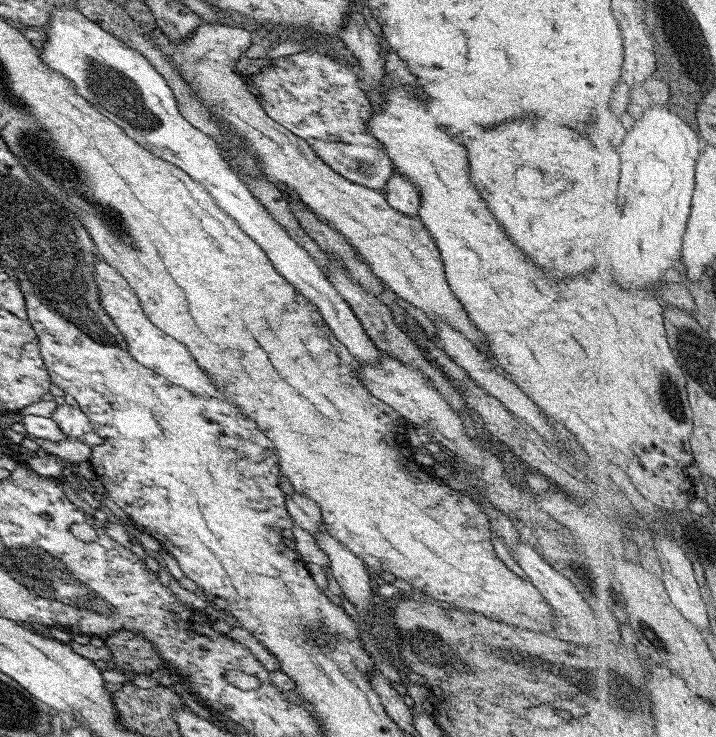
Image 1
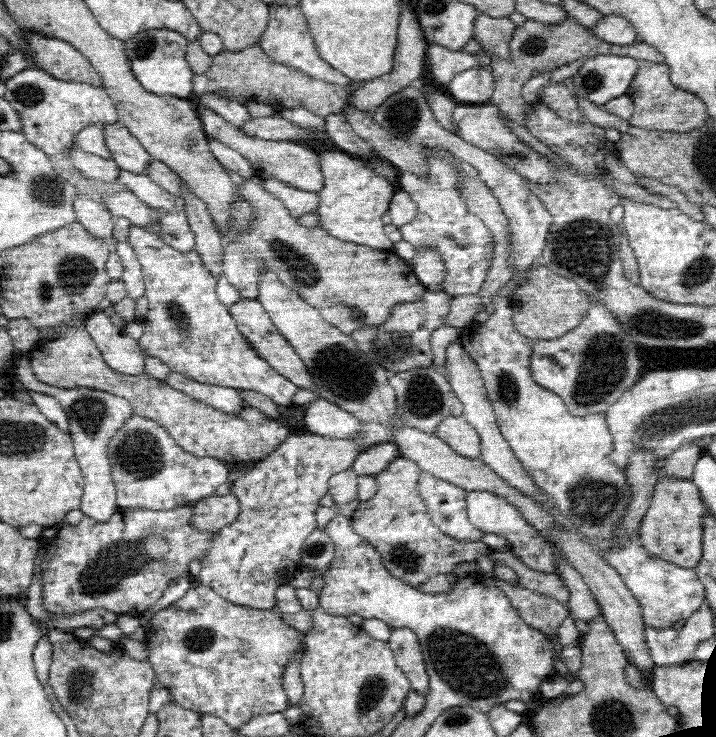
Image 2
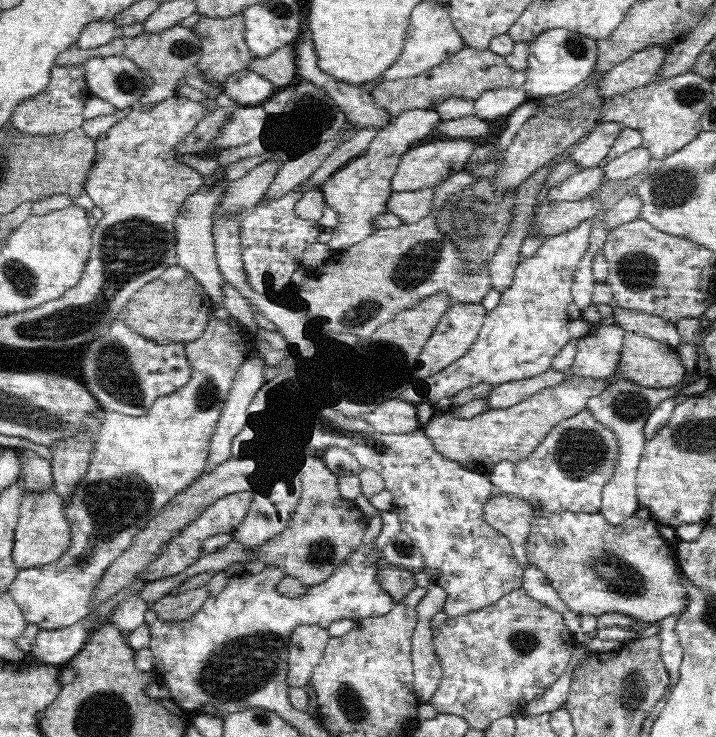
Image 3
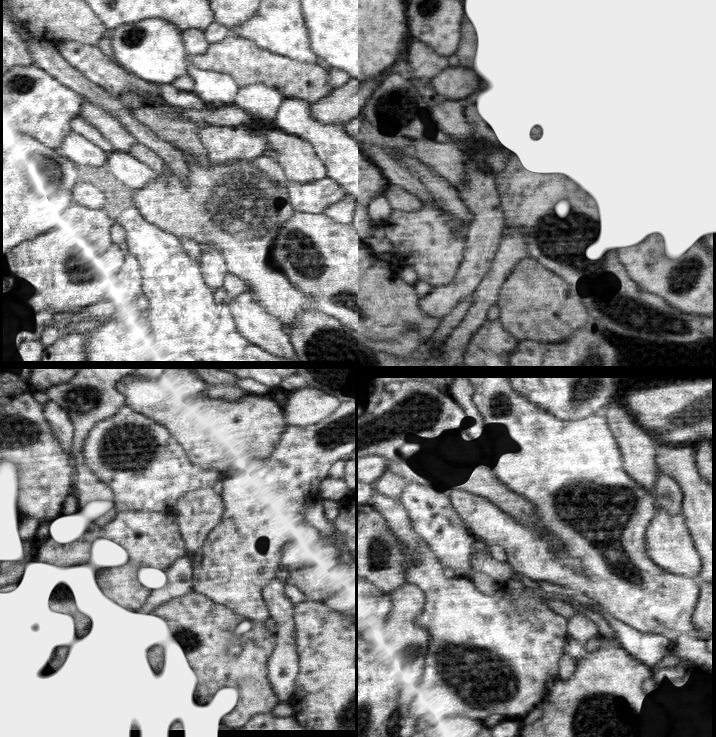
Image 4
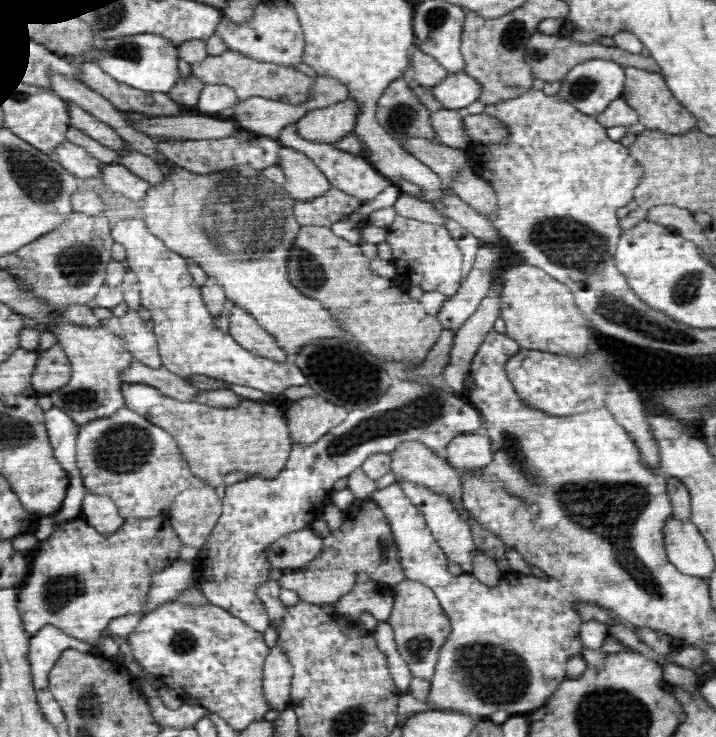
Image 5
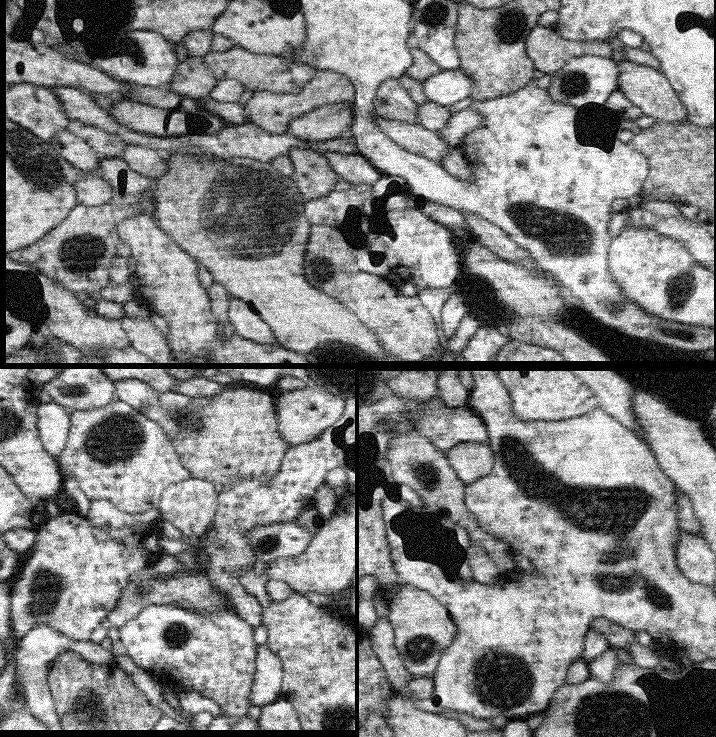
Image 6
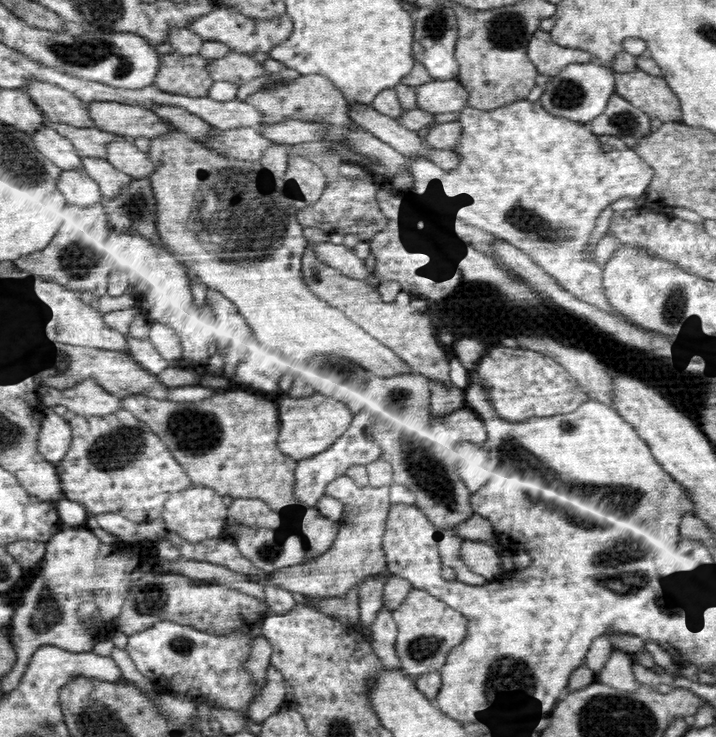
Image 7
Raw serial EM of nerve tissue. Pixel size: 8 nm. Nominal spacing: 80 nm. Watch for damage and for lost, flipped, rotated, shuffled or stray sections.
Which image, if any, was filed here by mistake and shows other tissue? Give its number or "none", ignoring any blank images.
1

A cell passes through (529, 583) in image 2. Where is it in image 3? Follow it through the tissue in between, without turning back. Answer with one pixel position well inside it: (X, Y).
(324, 529)

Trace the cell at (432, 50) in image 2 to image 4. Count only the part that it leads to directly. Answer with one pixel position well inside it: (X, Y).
(426, 64)

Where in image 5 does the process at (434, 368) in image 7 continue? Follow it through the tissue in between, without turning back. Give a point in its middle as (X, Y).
(385, 320)

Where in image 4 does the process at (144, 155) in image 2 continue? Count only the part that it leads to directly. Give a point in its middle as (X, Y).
(117, 133)

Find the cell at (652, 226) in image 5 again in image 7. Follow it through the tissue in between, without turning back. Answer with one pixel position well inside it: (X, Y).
(647, 290)

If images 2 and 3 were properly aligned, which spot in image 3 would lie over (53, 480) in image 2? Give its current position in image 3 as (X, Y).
(662, 480)

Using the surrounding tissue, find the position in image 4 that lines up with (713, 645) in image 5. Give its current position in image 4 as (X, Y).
(705, 650)

